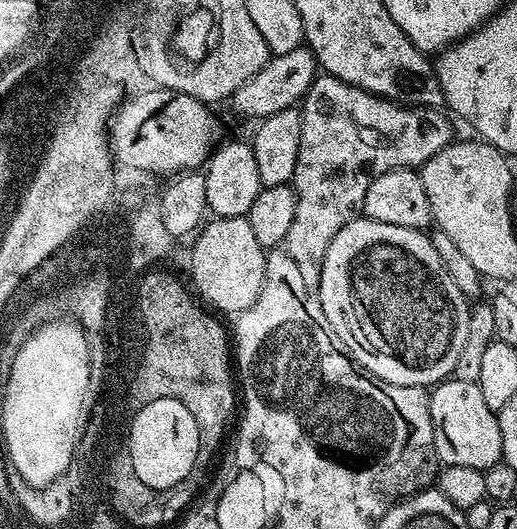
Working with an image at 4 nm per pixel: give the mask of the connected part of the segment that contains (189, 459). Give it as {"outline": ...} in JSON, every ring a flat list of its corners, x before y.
{"outline":[[173,399,171,403,154,403,154,407,146,407,146,411,138,415,138,423,134,423,133,467,138,467,137,477,154,493,169,492,180,481,184,481,184,477,188,477,188,473,192,473,196,465,199,449,200,429,196,429,196,420,180,401]]}

